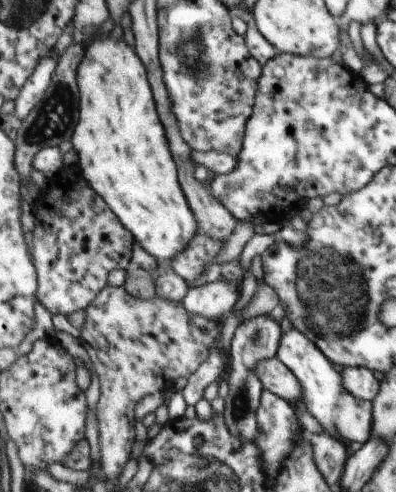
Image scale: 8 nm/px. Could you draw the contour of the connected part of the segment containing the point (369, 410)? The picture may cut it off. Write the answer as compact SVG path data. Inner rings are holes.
M348 390L342 391L336 406L335 422L341 438L367 444L372 438L373 402Z

